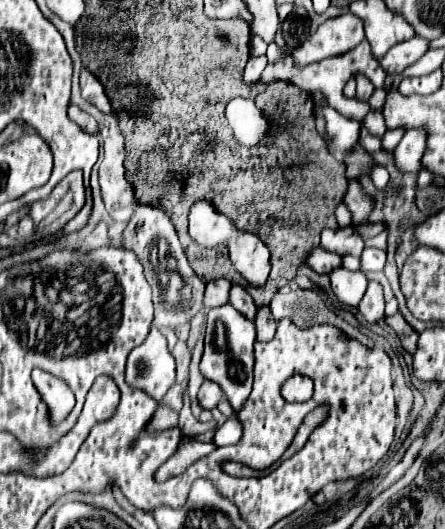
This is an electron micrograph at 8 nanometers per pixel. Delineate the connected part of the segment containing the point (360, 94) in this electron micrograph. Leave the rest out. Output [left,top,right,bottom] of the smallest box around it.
[355,78,373,100]

